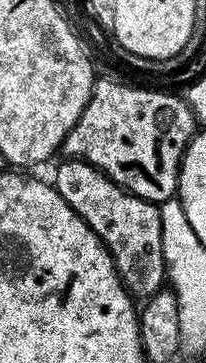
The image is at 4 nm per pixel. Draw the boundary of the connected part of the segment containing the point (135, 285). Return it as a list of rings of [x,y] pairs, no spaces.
[[[61,159],[61,164],[56,168],[56,180],[54,186],[62,198],[66,198],[66,206],[98,234],[98,238],[108,247],[114,266],[118,270],[120,280],[125,288],[136,298],[147,298],[159,292],[166,284],[166,269],[164,255],[162,254],[162,218],[160,217],[160,205],[151,204],[149,200],[138,198],[133,192],[128,192],[122,186],[118,186],[106,173],[98,170],[90,162]]]

